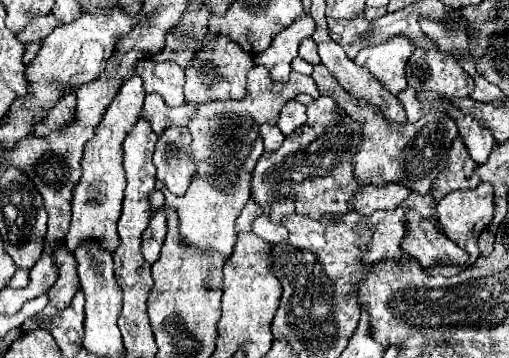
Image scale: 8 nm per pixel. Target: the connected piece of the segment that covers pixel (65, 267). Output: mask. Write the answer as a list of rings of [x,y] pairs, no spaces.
[[[60,240],[60,248],[56,248],[56,264],[60,264],[60,276],[56,280],[56,284],[46,292],[48,294],[48,306],[36,314],[34,318],[26,320],[22,324],[22,330],[34,330],[38,328],[38,320],[52,320],[54,316],[58,316],[74,298],[76,290],[78,290],[78,276],[76,276],[76,258],[68,252],[68,248],[64,248],[64,242]]]

